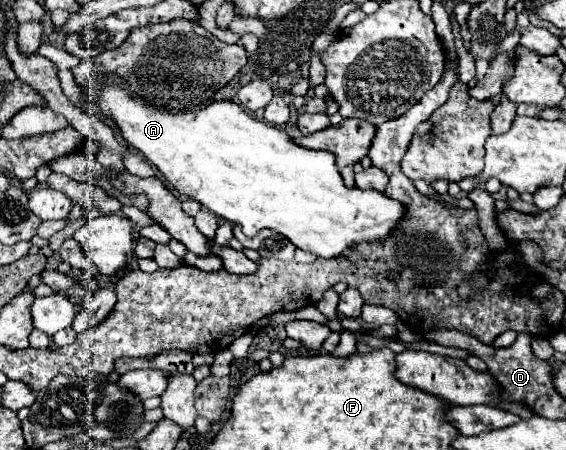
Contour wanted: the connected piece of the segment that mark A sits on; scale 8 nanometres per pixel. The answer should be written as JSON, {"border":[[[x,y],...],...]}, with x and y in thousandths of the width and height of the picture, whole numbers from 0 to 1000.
{"border":[[[182,189],[168,211],[154,216],[154,227],[210,282],[217,309],[253,340],[313,429],[352,447],[383,482],[426,500],[429,518],[440,527],[461,509],[486,509],[521,549],[553,562],[560,576],[581,580],[599,576],[610,549],[620,549],[624,540],[684,527],[712,478],[708,451],[670,424],[638,424],[631,416],[613,420],[592,367],[592,349],[581,336],[549,336],[521,322],[500,287],[468,269],[451,269],[412,224],[376,224],[352,247],[297,247],[239,213],[207,189]]]}

